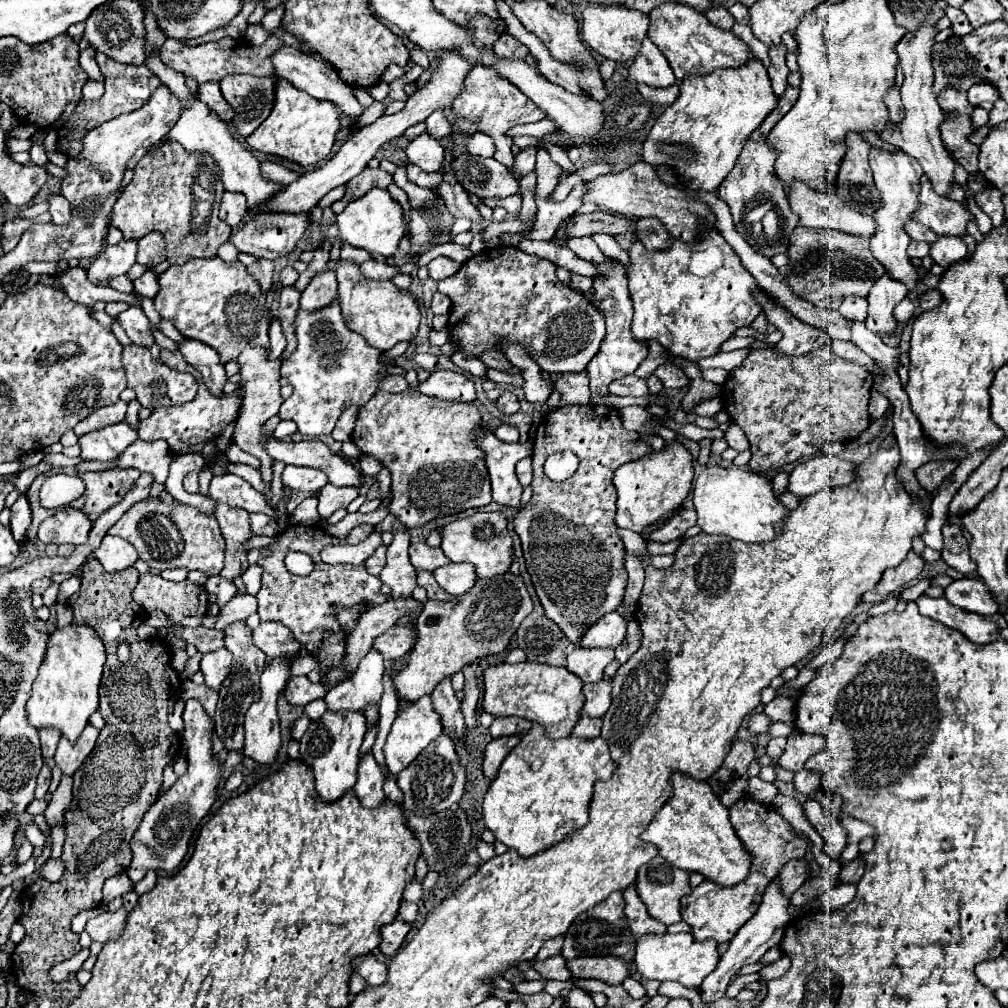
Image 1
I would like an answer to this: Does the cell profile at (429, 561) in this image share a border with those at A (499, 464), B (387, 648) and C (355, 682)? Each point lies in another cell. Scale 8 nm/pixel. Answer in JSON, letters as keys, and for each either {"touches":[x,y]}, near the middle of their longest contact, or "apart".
{"A":"apart","B":"apart","C":"apart"}

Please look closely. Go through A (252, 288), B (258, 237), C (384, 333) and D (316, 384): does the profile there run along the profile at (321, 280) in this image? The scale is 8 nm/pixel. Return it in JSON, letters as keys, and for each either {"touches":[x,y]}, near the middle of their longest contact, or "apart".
{"A":"apart","B":"apart","C":{"touches":[337,284]},"D":{"touches":[317,310]}}

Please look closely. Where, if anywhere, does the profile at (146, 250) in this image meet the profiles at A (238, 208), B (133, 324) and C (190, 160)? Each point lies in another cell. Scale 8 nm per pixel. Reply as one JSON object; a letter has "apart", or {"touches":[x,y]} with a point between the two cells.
{"A":"apart","B":"apart","C":{"touches":[160,234]}}

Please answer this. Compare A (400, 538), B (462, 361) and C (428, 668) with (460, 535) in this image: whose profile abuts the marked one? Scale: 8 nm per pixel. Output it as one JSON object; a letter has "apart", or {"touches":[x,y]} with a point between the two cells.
{"A":"apart","B":"apart","C":{"touches":[493,576]}}

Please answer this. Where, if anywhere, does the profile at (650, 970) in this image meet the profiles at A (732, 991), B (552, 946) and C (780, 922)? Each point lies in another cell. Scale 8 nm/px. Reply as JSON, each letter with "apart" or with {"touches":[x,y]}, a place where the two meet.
{"A":"apart","B":"apart","C":{"touches":[708,973]}}

